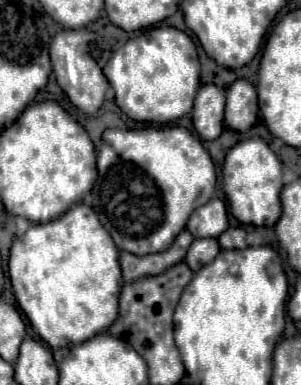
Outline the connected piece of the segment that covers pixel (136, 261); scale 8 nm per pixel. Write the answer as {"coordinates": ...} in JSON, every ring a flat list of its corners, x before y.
{"coordinates":[[183,230,181,232,181,252,179,252,177,244,173,244,165,252,147,254,147,256,135,256,129,252,121,252,119,262,121,262,121,270,123,270,123,280,135,282,135,280,145,278,145,276,157,276,157,274,165,272,167,268,183,262,191,242,193,242,193,236,189,234,189,230]]}

